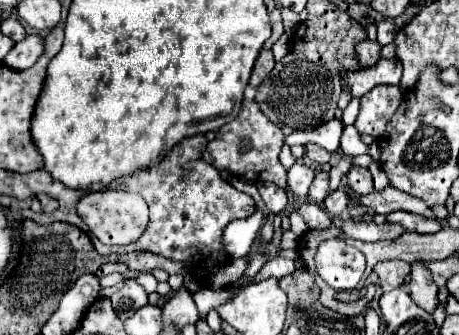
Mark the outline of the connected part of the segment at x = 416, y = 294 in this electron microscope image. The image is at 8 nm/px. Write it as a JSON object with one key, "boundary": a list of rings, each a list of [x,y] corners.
{"boundary":[[[412,262],[412,280],[408,284],[408,292],[412,300],[416,300],[416,306],[428,310],[428,314],[434,314],[438,308],[438,286],[432,282],[432,274],[420,262]]]}

